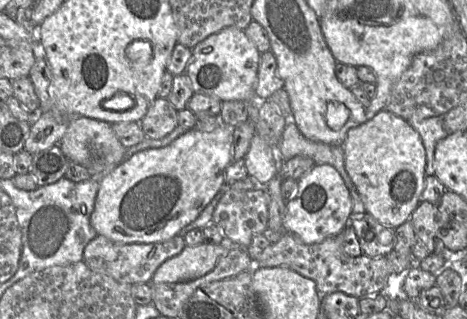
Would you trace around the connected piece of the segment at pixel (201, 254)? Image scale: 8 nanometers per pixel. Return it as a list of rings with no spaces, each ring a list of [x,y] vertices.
[[[223,239],[219,244],[208,244],[208,243],[201,243],[196,246],[185,246],[185,248],[179,253],[178,255],[166,260],[163,262],[158,269],[155,271],[150,284],[160,284],[160,283],[179,283],[179,282],[189,282],[200,278],[210,271],[214,269],[218,260],[226,255],[228,251],[234,247],[241,247],[235,244],[232,244],[228,239]]]

